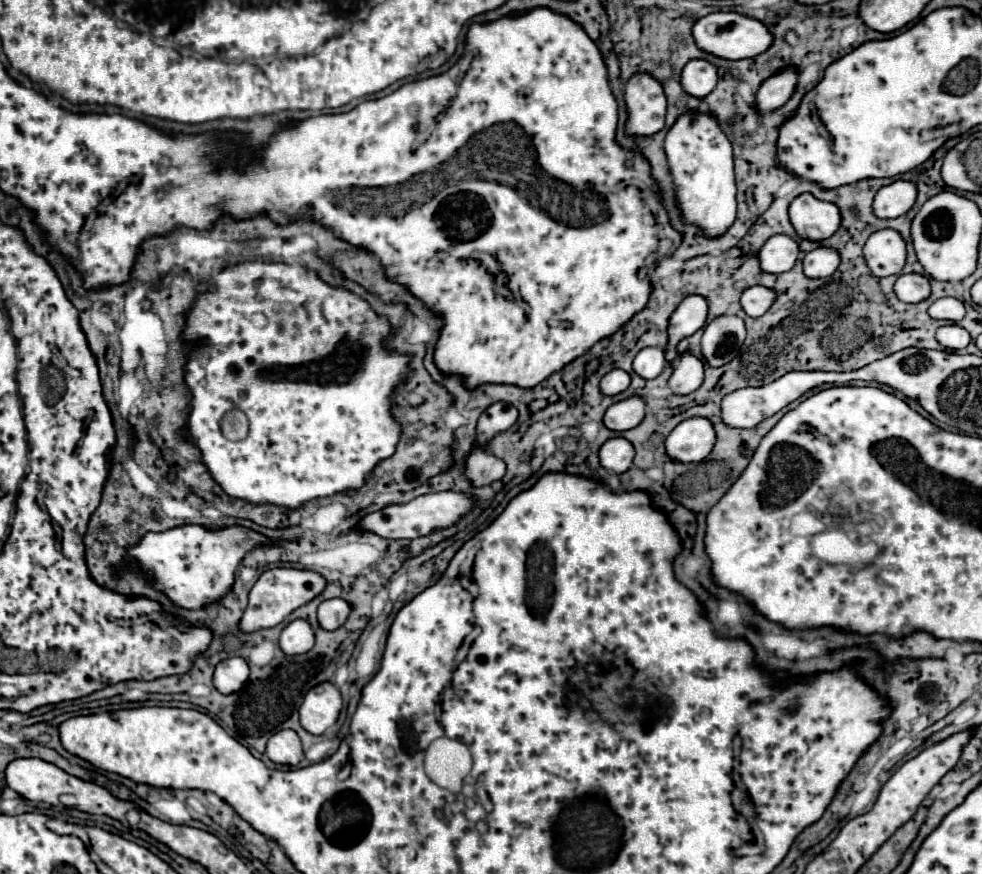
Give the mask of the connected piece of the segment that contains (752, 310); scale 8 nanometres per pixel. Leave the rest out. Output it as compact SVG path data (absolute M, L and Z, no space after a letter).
M752 286L742 294L740 304L748 316L764 316L770 310L770 304L774 304L774 290L766 286Z

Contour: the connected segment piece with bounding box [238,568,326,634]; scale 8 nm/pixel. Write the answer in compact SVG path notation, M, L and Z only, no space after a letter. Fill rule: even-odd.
M274 568L274 570L264 572L249 593L248 608L238 622L240 632L250 634L250 632L256 632L262 628L272 628L272 626L280 624L292 610L296 610L298 606L316 598L324 590L324 586L326 586L326 580L320 574L310 572L310 570Z

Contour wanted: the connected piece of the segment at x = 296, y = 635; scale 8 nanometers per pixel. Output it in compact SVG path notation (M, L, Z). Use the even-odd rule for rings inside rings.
M306 620L290 622L280 634L280 648L290 656L304 654L312 646L314 646L314 632Z

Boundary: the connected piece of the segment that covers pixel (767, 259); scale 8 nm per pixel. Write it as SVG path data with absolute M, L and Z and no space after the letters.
M778 234L772 236L762 250L758 252L758 260L760 260L760 268L764 272L770 274L780 274L780 272L788 272L790 268L794 268L796 260L800 258L800 246L794 238Z

